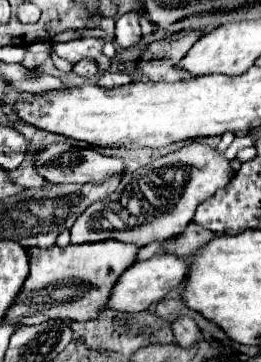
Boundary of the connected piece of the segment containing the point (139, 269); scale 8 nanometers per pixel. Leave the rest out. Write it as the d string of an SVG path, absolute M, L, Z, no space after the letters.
M158 253L148 261L134 263L118 277L118 281L108 297L106 307L114 309L114 311L124 311L124 313L146 311L150 305L162 301L172 289L180 287L186 279L186 273L188 273L188 261L178 259L176 255L168 255L168 253Z

